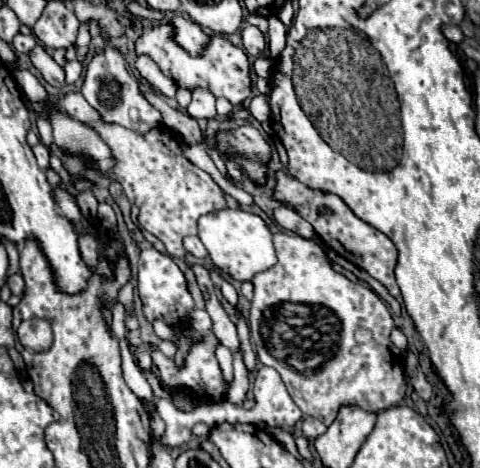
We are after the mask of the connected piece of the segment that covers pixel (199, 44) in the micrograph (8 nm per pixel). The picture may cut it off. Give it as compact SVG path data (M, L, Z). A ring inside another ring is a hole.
M173 16L169 24L173 28L173 40L191 56L201 56L203 48L211 42L211 36L189 18Z

